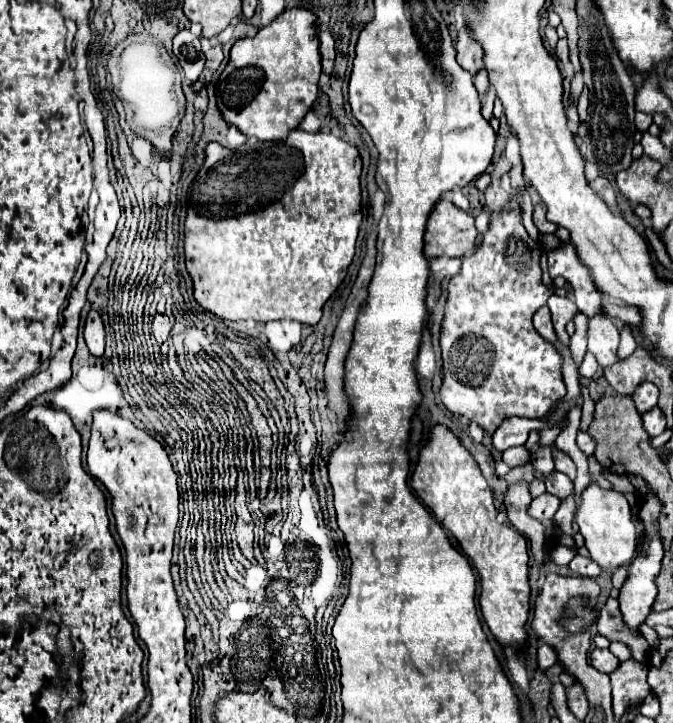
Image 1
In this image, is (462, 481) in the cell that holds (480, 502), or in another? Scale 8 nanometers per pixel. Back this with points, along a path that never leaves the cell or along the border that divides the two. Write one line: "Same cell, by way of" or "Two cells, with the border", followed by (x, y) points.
Same cell, by way of (469, 495)

